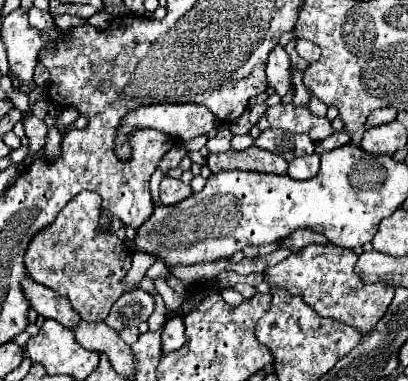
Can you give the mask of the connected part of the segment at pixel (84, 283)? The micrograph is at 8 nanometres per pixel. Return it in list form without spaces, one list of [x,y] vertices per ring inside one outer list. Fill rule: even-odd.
[[[80,192],[70,200],[56,220],[36,238],[32,238],[24,264],[34,282],[68,296],[74,310],[86,322],[102,322],[112,304],[126,292],[122,278],[130,270],[132,250],[114,234],[96,234],[100,218],[100,196],[96,192]]]

